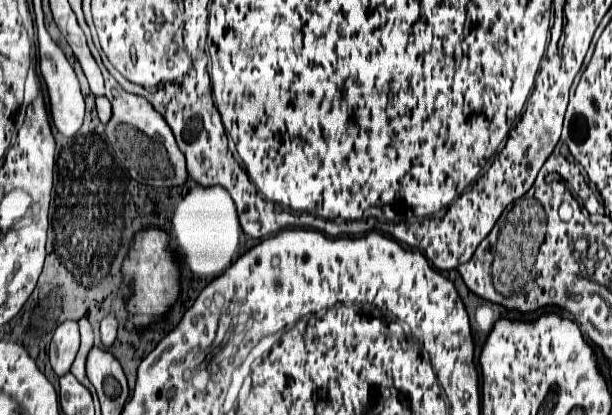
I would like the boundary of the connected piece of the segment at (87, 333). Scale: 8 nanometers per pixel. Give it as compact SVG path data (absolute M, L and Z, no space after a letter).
M87 317L79 319L79 327L81 327L81 349L79 349L77 355L87 355L87 353L91 351L91 347L93 347L93 339L95 339L93 327L91 327L91 323L87 321Z

